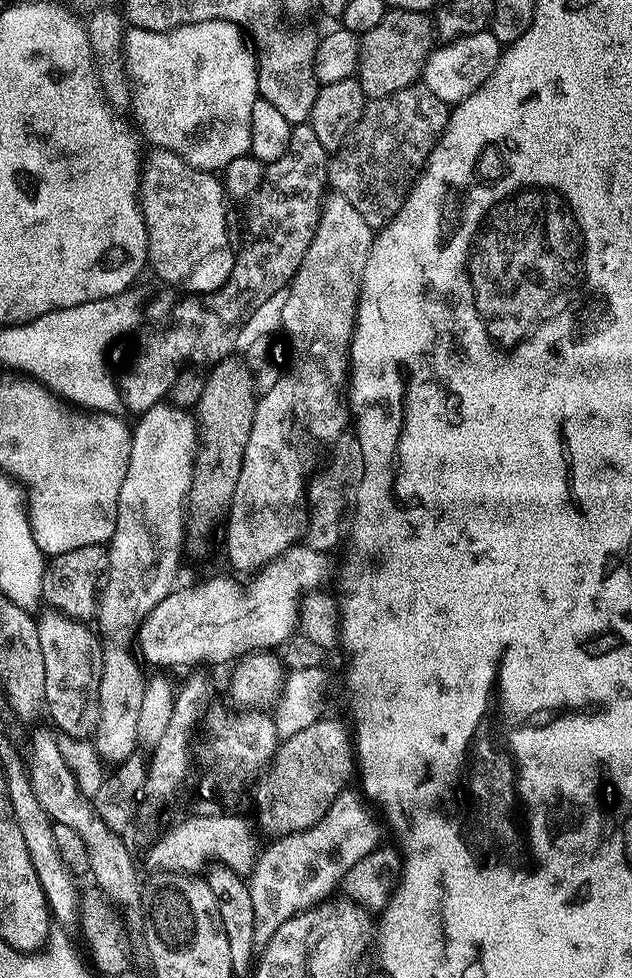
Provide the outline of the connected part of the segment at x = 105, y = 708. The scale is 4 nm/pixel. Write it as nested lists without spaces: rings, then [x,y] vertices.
[[[112,648],[109,652],[107,649],[102,656],[100,665],[100,718],[96,727],[94,747],[96,753],[100,755],[100,759],[112,766],[121,764],[138,748],[138,713],[142,706],[142,690],[144,689],[146,674],[140,670],[141,665],[137,664],[120,648]]]

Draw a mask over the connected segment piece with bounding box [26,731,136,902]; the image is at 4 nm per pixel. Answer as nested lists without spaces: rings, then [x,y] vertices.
[[[52,732],[34,733],[32,749],[26,752],[28,776],[34,795],[52,821],[71,826],[81,836],[82,842],[86,842],[86,850],[90,850],[90,876],[96,879],[97,886],[101,888],[99,891],[112,902],[128,900],[136,886],[136,864],[132,861],[132,852],[124,841],[125,837],[110,830],[110,826],[98,818],[98,810],[94,810],[90,797],[82,794],[70,766],[66,764],[66,758],[62,756],[57,733]]]

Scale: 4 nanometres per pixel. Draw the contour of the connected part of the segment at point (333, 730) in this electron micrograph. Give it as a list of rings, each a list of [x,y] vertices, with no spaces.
[[[322,718],[314,724],[308,726],[306,730],[299,731],[294,734],[289,740],[283,741],[280,747],[276,749],[276,758],[270,765],[270,773],[272,772],[272,824],[277,828],[277,833],[287,834],[289,832],[305,832],[310,826],[314,826],[321,818],[322,814],[326,814],[326,810],[330,810],[330,802],[334,802],[334,798],[339,792],[345,791],[349,787],[348,784],[353,783],[354,777],[358,772],[357,749],[354,747],[354,736],[348,733],[348,728],[340,720],[328,720],[329,718]]]

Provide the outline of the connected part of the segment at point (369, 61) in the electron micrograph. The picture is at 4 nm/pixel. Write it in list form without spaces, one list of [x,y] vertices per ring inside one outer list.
[[[388,8],[382,22],[374,30],[360,36],[360,67],[358,79],[368,100],[386,98],[406,90],[424,75],[424,67],[434,45],[437,43],[433,17],[426,12]]]

